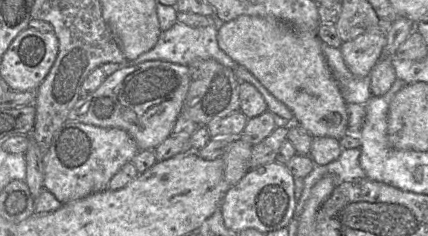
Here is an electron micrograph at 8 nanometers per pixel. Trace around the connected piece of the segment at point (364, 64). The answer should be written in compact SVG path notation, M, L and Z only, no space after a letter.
M366 33L342 42L339 49L349 71L359 78L368 76L382 58L386 39L386 34Z

